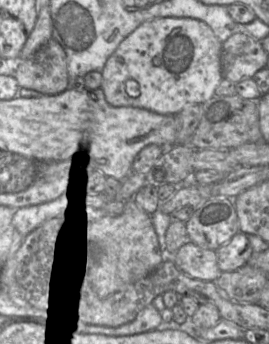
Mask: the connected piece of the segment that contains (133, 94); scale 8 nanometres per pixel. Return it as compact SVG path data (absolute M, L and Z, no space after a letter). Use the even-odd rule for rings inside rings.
M154 18L136 28L110 55L101 71L100 89L111 106L137 107L162 115L176 115L186 106L203 104L215 95L223 79L221 49L222 42L202 21L192 18Z

